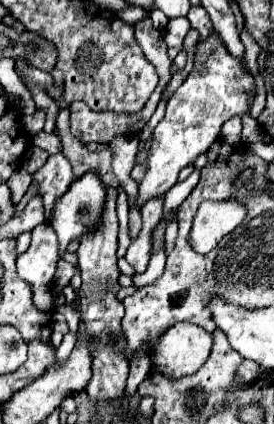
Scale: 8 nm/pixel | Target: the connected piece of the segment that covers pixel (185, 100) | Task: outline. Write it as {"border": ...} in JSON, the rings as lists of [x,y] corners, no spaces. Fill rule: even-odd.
{"border":[[[224,45],[214,49],[202,67],[190,71],[186,81],[168,101],[164,119],[152,131],[152,141],[146,157],[146,173],[138,181],[136,207],[142,209],[144,201],[160,197],[172,185],[176,185],[178,173],[190,161],[196,161],[196,157],[220,137],[224,121],[248,111],[248,89],[252,87],[252,83],[254,77],[242,71],[238,61],[230,57]]]}

